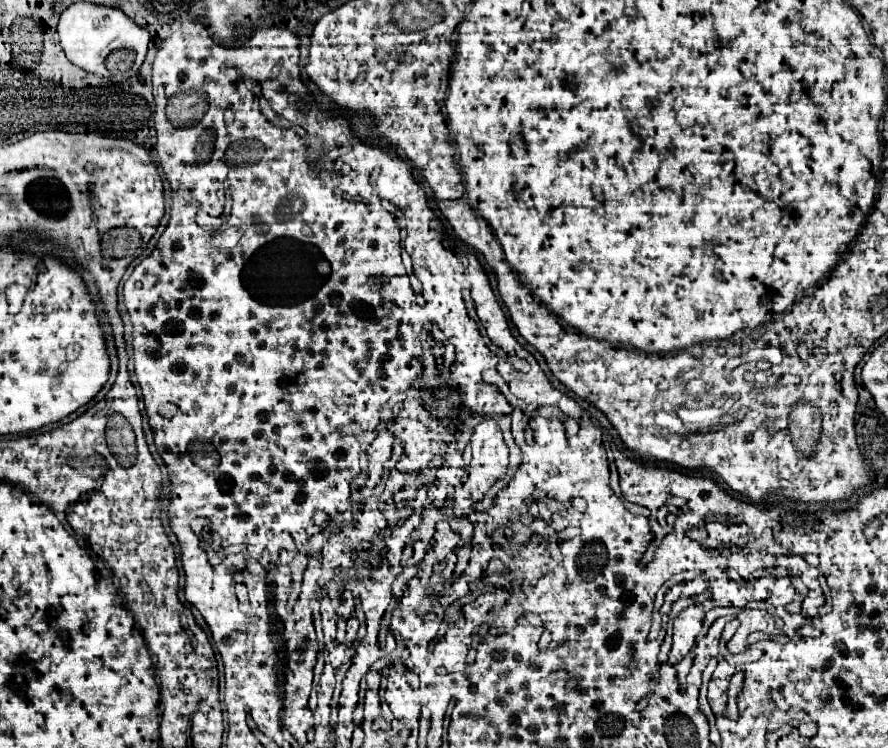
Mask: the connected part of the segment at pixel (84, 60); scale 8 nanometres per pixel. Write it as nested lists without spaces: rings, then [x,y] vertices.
[[[77,2],[63,10],[57,32],[61,38],[61,48],[73,64],[77,64],[89,74],[97,74],[107,80],[123,80],[125,76],[129,76],[129,72],[135,76],[145,60],[151,40],[149,32],[137,26],[121,10],[87,2]]]

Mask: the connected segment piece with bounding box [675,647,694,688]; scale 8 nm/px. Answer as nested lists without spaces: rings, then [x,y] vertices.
[[[694,647],[690,652],[678,663],[676,664],[676,669],[678,670],[678,679],[682,682],[681,688],[686,688],[686,676],[693,662],[693,652]]]

